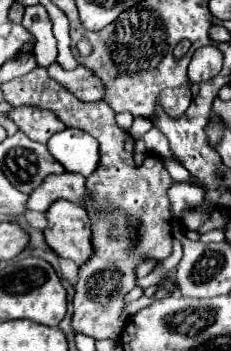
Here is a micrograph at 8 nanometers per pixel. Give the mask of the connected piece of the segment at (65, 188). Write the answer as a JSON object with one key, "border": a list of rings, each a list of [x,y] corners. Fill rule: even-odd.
{"border":[[[61,173],[61,175],[47,175],[43,183],[31,191],[27,199],[27,209],[33,211],[47,211],[47,207],[55,199],[67,199],[83,205],[85,201],[85,187],[83,187],[83,177],[75,173]]]}

